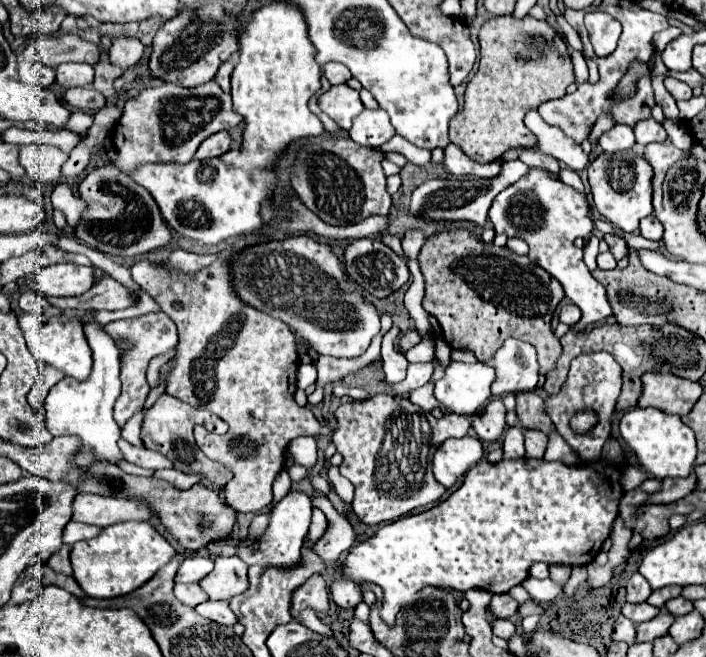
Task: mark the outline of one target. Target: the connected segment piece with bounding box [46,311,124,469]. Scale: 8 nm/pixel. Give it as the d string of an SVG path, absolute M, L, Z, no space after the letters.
M92 311L84 313L84 333L88 339L88 345L92 349L92 373L86 381L76 381L72 377L62 379L50 389L48 401L46 401L46 423L48 431L58 435L76 435L80 437L80 449L78 455L72 459L72 463L78 469L90 469L98 461L110 461L116 465L122 457L118 449L118 423L112 417L116 397L120 395L120 359L118 359L118 347L104 333L104 327L94 321Z

